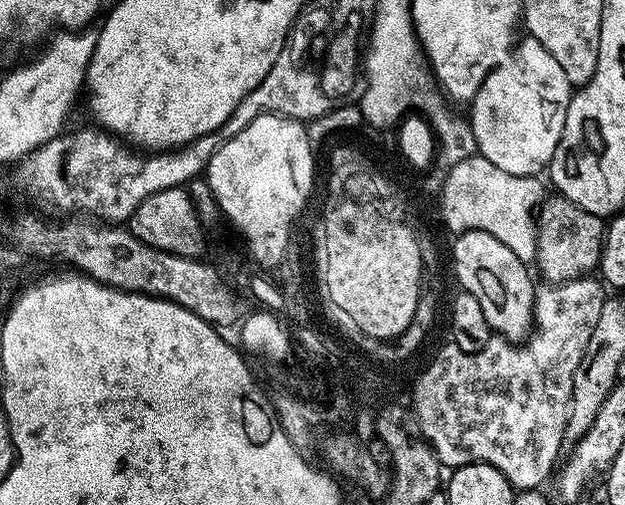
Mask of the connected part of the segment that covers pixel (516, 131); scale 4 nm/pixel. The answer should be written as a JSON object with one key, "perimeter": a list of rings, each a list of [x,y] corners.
{"perimeter":[[[533,37],[521,38],[513,48],[511,56],[486,77],[474,100],[469,104],[468,122],[474,131],[479,156],[512,175],[526,177],[541,174],[552,161],[558,140],[562,137],[566,111],[569,110],[569,99],[573,92],[573,86],[570,85],[554,55]]]}

